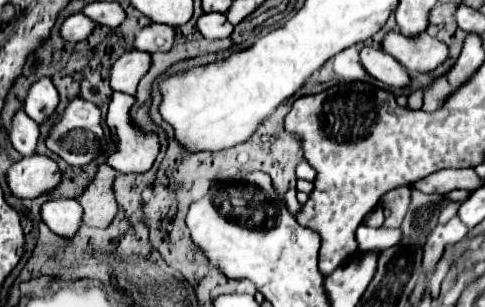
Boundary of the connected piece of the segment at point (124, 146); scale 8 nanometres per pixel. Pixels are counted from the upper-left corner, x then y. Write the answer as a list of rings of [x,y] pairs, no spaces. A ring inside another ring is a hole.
[[[118,91],[112,95],[106,123],[108,123],[108,127],[116,133],[116,149],[118,149],[118,153],[110,155],[106,163],[112,165],[114,169],[118,169],[120,173],[146,173],[146,171],[152,167],[152,163],[154,163],[154,159],[156,159],[156,155],[158,155],[158,151],[160,151],[160,139],[158,139],[156,133],[146,133],[146,131],[142,131],[142,129],[132,121],[132,117],[130,117],[132,105],[134,105],[134,97],[132,97],[132,95],[118,93]]]

